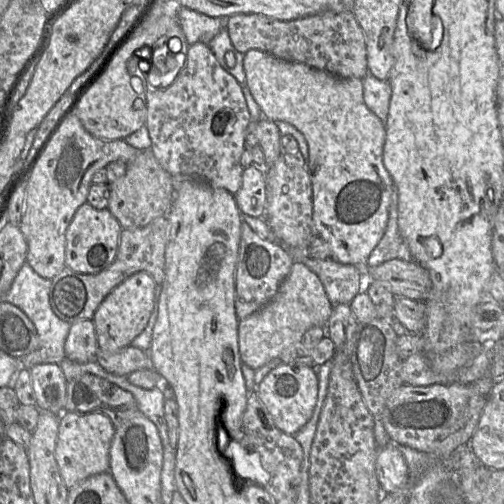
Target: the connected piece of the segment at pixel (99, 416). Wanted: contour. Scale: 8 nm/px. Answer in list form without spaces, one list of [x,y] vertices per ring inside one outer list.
[[[102,413],[60,414],[55,459],[66,487],[73,488],[94,475],[109,472],[110,447],[116,428]]]

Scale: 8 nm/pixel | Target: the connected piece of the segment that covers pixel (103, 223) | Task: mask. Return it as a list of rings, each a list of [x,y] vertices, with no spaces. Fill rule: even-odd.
[[[89,203],[81,205],[66,230],[66,267],[81,274],[96,274],[107,269],[117,255],[123,228],[108,209],[97,210]]]

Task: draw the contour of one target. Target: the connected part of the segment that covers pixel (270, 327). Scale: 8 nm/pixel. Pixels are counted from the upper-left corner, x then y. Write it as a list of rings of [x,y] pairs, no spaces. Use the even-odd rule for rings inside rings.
[[[294,261],[275,298],[255,314],[240,321],[238,328],[241,361],[258,370],[294,345],[302,344],[304,334],[315,326],[325,326],[332,313],[319,278],[305,264]]]

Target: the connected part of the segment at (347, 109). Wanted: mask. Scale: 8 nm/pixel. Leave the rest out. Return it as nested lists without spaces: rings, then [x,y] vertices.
[[[255,49],[244,54],[244,71],[245,84],[263,117],[290,123],[307,141],[312,220],[316,235],[329,246],[330,259],[364,267],[385,233],[395,188],[383,165],[385,123],[364,104],[362,80],[338,77]]]

